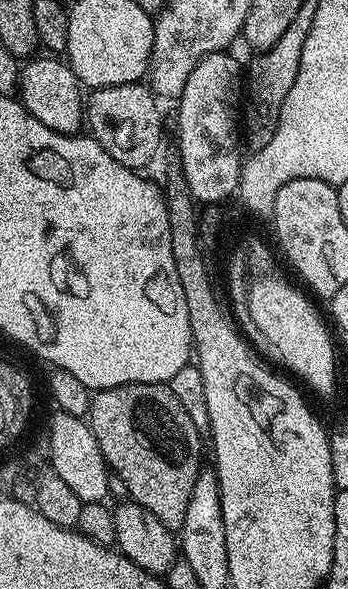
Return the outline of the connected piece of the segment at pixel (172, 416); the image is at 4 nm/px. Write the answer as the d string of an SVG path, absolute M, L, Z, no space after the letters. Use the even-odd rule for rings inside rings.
M133 382L127 386L117 386L97 391L90 399L88 415L90 431L96 436L96 444L106 457L107 467L113 477L122 481L129 501L143 506L156 520L175 532L181 531L184 516L188 513L188 500L192 500L192 488L196 484L198 471L203 469L202 447L204 441L196 432L191 417L184 412L180 401L169 385L160 382Z

